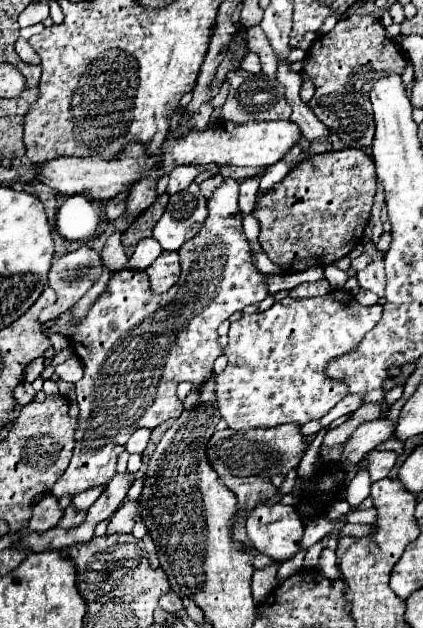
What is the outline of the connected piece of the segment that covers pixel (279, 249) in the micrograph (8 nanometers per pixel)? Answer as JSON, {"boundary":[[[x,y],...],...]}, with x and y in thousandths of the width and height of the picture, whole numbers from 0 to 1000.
{"boundary":[[[856,237],[775,240],[714,256],[634,307],[610,311],[615,390],[676,435],[771,425],[818,409],[861,381],[889,314],[889,263]]]}

